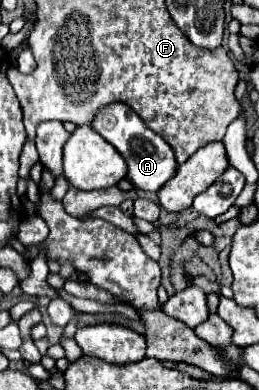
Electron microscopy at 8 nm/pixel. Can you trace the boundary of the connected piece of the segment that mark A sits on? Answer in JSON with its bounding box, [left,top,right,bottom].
[91,103,177,191]

